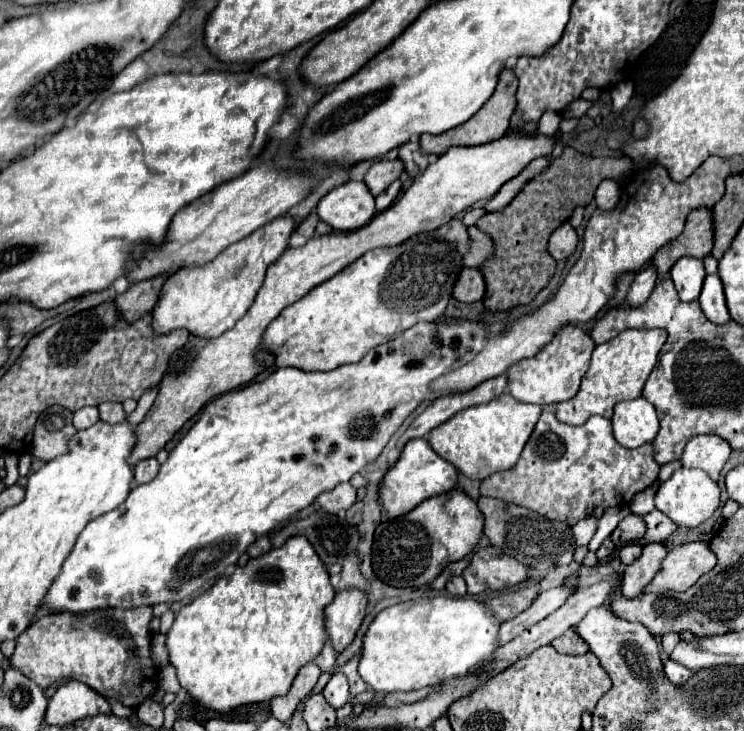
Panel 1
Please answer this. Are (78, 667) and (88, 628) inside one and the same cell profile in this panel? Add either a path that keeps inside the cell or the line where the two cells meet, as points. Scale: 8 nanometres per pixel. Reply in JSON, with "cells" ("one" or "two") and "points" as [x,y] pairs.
{"cells":"one","points":[[72,644]]}

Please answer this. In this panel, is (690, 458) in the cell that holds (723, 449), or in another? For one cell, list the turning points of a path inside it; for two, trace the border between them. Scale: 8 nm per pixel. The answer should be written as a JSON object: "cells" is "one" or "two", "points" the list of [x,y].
{"cells":"one","points":[[713,459]]}

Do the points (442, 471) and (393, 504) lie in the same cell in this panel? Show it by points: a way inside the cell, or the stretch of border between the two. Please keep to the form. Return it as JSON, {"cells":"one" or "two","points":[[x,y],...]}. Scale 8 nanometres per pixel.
{"cells":"one","points":[[413,482]]}

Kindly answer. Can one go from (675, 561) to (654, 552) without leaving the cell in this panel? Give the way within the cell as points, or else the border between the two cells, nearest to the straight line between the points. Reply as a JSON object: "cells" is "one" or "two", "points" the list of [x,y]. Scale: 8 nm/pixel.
{"cells":"two","points":[[643,593],[644,588],[658,573],[669,550]]}

